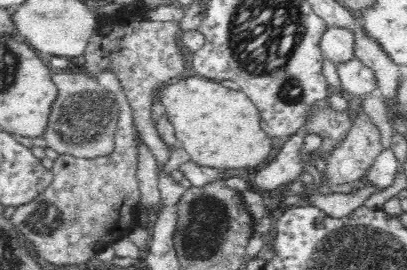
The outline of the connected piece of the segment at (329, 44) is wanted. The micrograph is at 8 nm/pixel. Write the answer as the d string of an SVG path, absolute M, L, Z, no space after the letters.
M327 25L319 40L320 52L334 65L353 60L355 44L356 32L346 26Z

